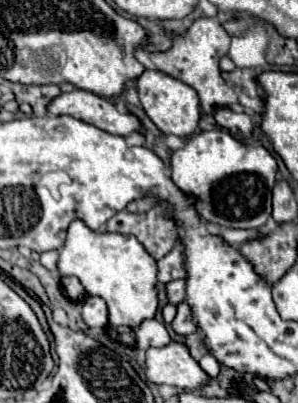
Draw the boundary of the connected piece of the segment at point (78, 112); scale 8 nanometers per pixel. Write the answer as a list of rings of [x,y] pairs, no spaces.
[[[84,89],[62,93],[50,103],[52,115],[72,115],[74,119],[86,121],[112,135],[130,135],[142,131],[142,123],[132,113],[120,113],[112,99],[104,99]]]

